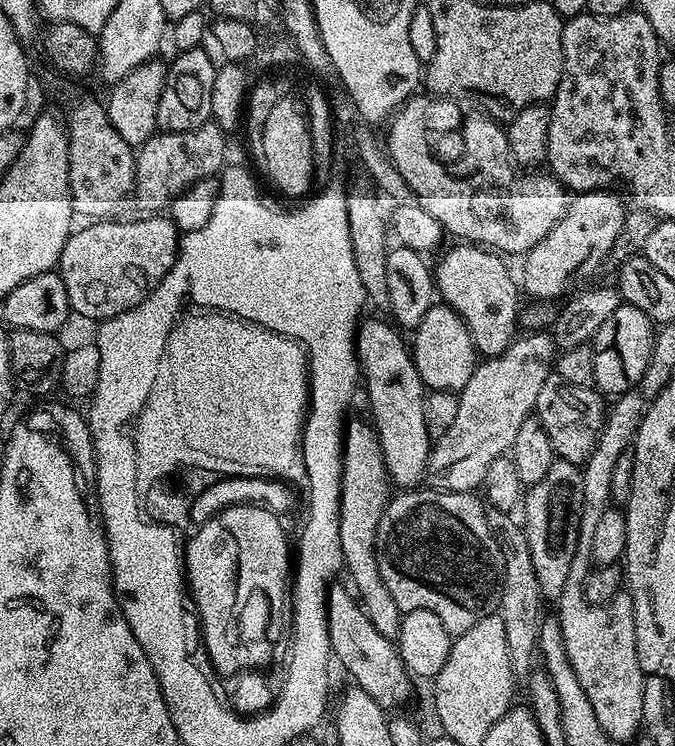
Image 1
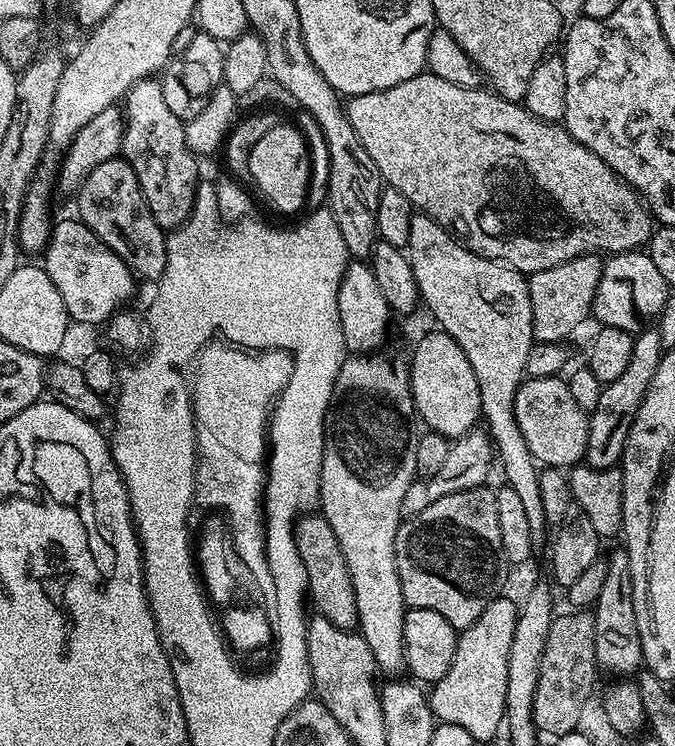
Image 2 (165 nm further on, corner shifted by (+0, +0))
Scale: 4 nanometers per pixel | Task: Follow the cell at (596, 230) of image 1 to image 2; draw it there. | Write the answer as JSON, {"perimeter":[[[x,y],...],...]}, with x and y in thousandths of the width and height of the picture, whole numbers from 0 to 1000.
{"perimeter":[[[887,342],[858,343],[825,359],[790,365],[781,371],[785,394],[785,416],[788,417],[788,449],[803,461],[828,461],[840,457],[840,450],[864,432],[873,428],[880,394],[886,389],[886,378],[892,373],[895,349]]]}

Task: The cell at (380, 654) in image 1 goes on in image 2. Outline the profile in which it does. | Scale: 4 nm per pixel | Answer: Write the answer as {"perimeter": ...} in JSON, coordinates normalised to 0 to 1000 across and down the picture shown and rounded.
{"perimeter":[[[452,689],[439,700],[439,731],[441,748],[447,748],[447,759],[453,759],[455,803],[461,814],[464,810],[473,824],[489,828],[495,839],[526,843],[530,836],[530,812],[524,807],[524,780],[519,780],[519,759],[513,759],[513,743],[507,743],[507,732],[501,721],[495,721],[495,705],[489,705],[477,689]]]}

